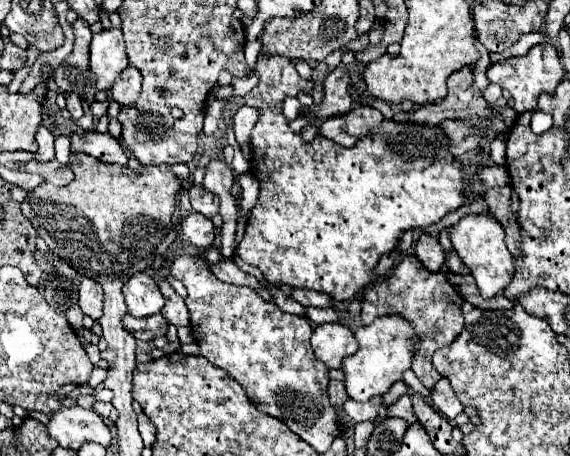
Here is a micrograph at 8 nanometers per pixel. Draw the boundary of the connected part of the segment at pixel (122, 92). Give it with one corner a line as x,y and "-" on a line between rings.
133,66
125,68
125,72
113,82
113,88
111,88
111,96
119,104
131,104
133,100
137,100
139,92
141,92
141,74

